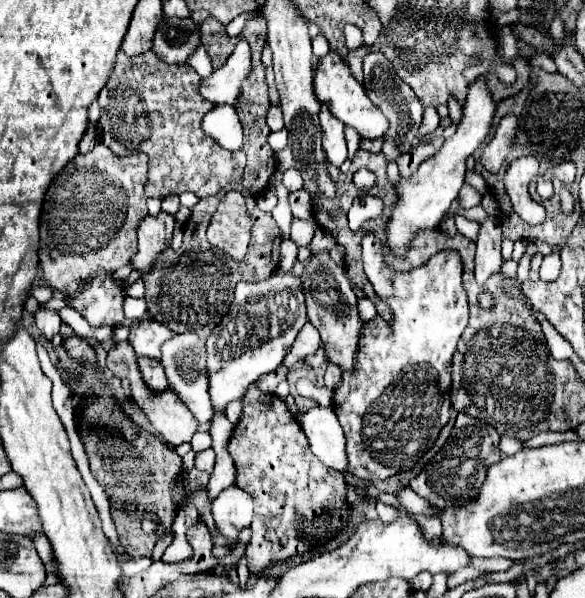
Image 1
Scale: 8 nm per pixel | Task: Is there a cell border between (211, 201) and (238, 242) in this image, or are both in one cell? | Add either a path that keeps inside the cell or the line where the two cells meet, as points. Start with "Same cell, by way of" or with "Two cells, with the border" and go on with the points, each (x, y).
Two cells, with the border (224, 192), (223, 198), (219, 201), (219, 204), (217, 205), (217, 210), (213, 213), (212, 219), (210, 220), (210, 225), (207, 227), (207, 231)

